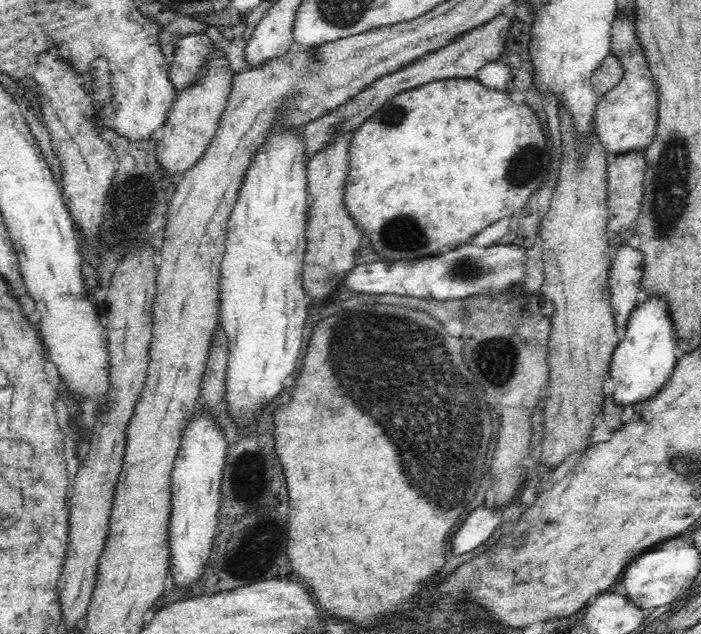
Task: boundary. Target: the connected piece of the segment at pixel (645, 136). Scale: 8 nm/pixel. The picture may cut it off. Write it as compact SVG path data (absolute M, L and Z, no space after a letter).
M618 17L613 22L611 30L611 48L610 54L614 55L620 65L622 65L624 74L622 80L616 88L610 90L605 95L600 96L600 104L597 106L597 139L602 145L602 150L606 151L611 159L616 160L626 154L644 154L645 150L653 143L657 133L659 119L658 93L654 86L654 77L650 74L646 57L642 54L642 47L636 40L634 34L634 25L632 19Z

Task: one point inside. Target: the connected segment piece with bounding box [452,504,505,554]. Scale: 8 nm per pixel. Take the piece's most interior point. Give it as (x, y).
(480, 523)

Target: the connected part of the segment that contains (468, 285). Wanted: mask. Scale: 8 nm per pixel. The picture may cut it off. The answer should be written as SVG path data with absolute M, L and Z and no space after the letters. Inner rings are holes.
M464 244L461 249L454 247L447 252L442 252L435 257L423 259L402 259L400 263L384 263L374 259L375 256L370 246L363 245L359 250L359 265L349 274L345 284L352 291L366 294L398 294L398 296L416 297L419 299L448 301L466 299L476 292L482 292L484 288L499 288L506 284L520 283L524 276L524 254L525 248L518 245L495 245L490 247L475 247Z

